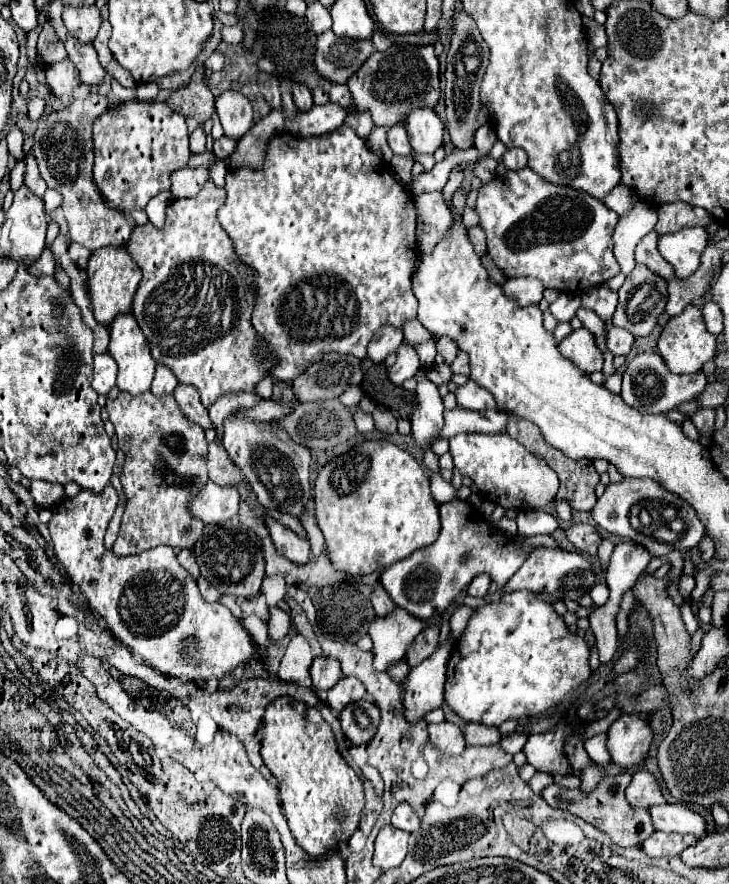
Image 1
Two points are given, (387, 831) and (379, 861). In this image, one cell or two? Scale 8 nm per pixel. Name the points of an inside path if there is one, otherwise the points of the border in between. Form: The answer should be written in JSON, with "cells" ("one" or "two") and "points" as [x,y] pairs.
{"cells":"one","points":[[386,846]]}

